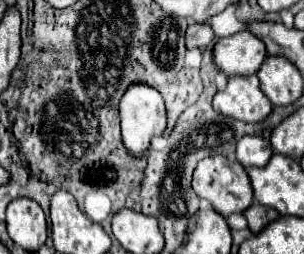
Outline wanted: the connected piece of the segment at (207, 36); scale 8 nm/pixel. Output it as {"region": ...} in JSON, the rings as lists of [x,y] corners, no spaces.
{"region":[[[191,23],[187,27],[187,49],[191,47],[207,47],[213,41],[213,29],[207,23]]]}

